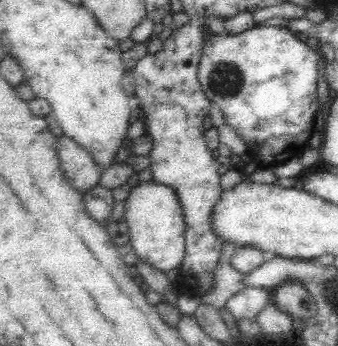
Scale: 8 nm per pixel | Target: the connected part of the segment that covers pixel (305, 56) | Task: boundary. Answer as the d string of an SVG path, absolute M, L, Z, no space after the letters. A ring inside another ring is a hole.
M256 25L239 34L208 34L197 77L207 99L223 113L225 122L248 147L257 167L276 167L300 156L308 147L318 112L318 58L316 52L286 26Z

